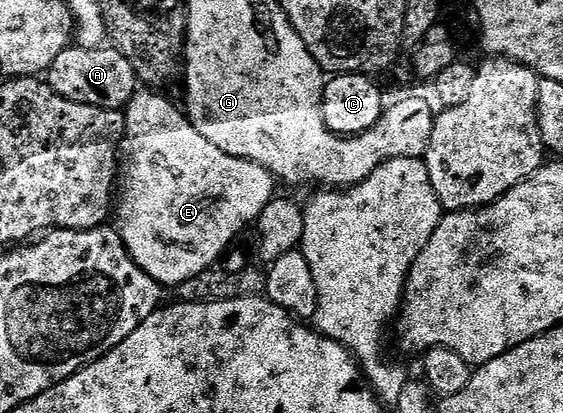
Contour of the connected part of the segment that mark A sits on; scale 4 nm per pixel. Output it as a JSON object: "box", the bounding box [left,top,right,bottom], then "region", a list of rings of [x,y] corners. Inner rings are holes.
{"box":[46,46,138,110],"region":[[[67,46],[50,62],[46,83],[56,96],[78,102],[82,106],[98,106],[123,110],[138,91],[138,77],[134,66],[115,46],[82,48]],[[137,84],[137,85],[136,85]]]}

